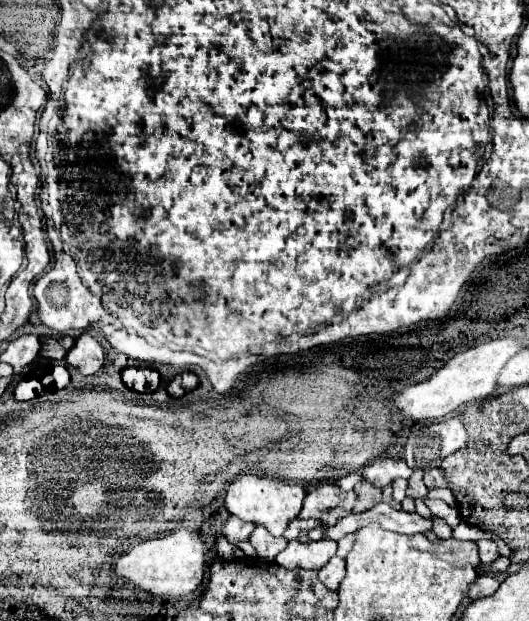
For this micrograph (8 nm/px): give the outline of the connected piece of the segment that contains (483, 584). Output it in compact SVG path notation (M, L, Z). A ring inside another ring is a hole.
M477 576L477 580L471 584L471 592L469 592L469 598L473 600L479 600L483 596L491 596L495 594L495 590L499 588L499 580L495 576Z

